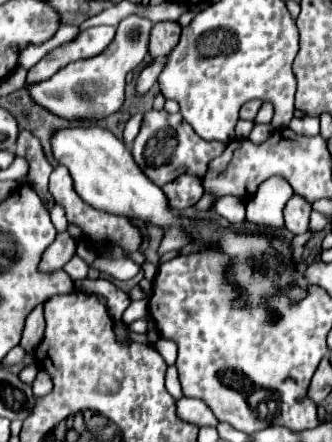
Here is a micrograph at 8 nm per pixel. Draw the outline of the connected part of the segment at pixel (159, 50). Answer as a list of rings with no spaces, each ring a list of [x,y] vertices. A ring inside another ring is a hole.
[[[162,21],[156,23],[150,31],[150,43],[148,43],[148,53],[152,59],[156,57],[168,57],[170,51],[176,47],[180,39],[182,27],[174,21]]]

